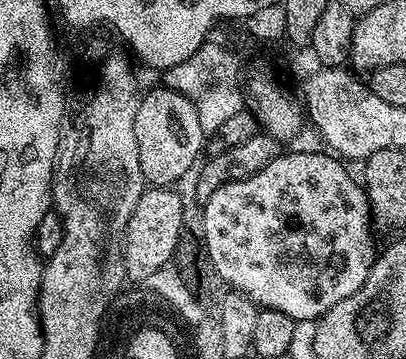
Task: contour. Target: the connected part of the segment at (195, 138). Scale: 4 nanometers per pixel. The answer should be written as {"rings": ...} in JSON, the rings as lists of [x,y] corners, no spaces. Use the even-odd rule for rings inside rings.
{"rings":[[[160,87],[150,92],[148,89],[142,95],[139,110],[135,114],[135,142],[139,142],[139,166],[143,166],[146,185],[173,186],[176,180],[194,171],[198,163],[197,155],[206,147],[207,133],[199,122],[199,110],[191,98],[174,88]]]}

